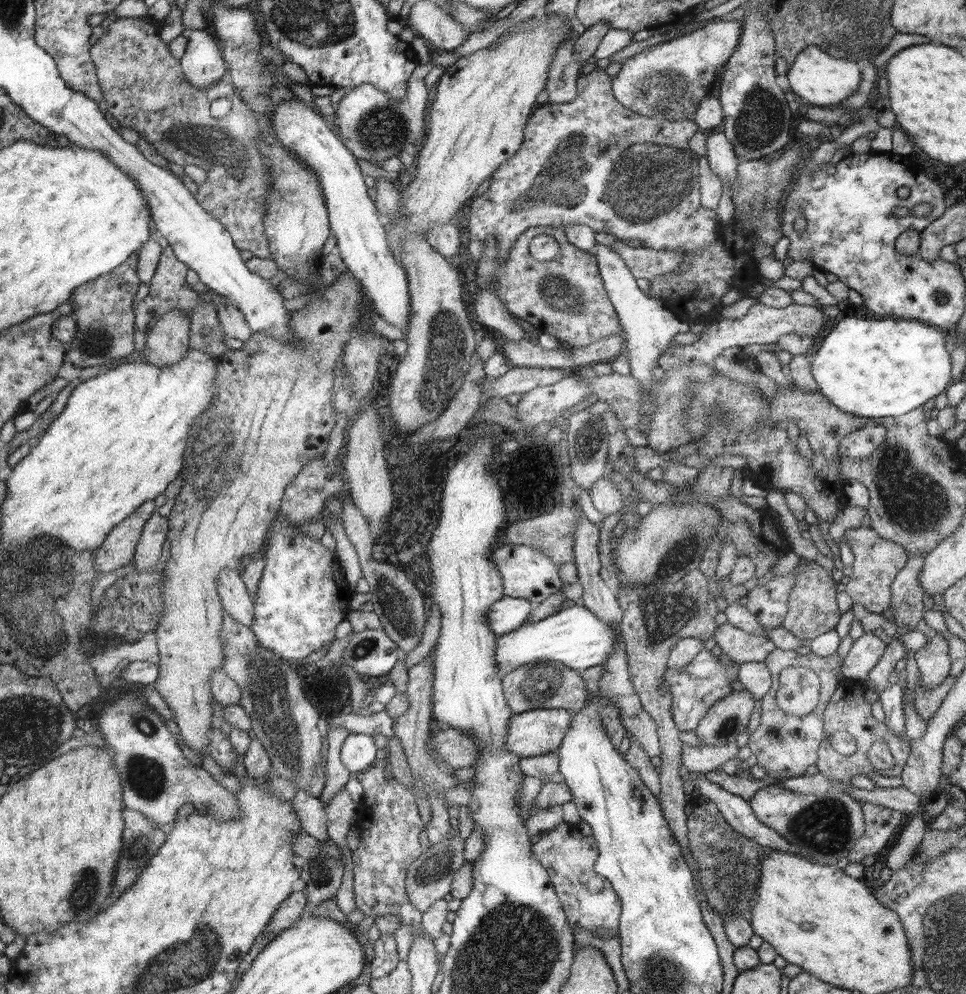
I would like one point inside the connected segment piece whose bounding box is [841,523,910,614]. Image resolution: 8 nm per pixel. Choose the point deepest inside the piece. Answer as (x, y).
(878, 562)

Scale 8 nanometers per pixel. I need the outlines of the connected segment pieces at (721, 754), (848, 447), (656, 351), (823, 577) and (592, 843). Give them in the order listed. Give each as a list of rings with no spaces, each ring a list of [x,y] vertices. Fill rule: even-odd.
[[[735,742],[724,745],[704,745],[692,747],[684,744],[681,764],[692,773],[706,774],[717,771],[721,766],[736,757],[740,746]]]
[[[870,422],[872,426],[848,434],[840,443],[839,456],[850,459],[866,459],[877,451],[889,438],[889,430],[884,426]]]
[[[596,243],[594,253],[598,259],[599,273],[606,283],[608,298],[614,304],[622,331],[626,334],[628,361],[632,369],[630,376],[640,383],[643,392],[649,392],[649,388],[654,385],[653,369],[657,366],[657,361],[674,336],[690,332],[689,324],[684,322],[680,315],[671,312],[663,302],[647,298],[636,285],[637,278],[626,266],[625,260],[614,252],[612,247]]]
[[[800,557],[799,564],[801,565],[797,568],[796,582],[789,594],[787,616],[781,626],[796,635],[796,638],[812,640],[829,630],[834,630],[834,626],[838,624],[838,618],[840,618],[840,610],[836,604],[838,582],[834,582],[830,572],[826,568],[822,568],[816,561],[805,563]]]
[[[560,823],[556,829],[540,838],[536,845],[532,845],[532,854],[546,867],[572,927],[580,925],[589,931],[598,929],[602,940],[619,936],[621,900],[611,882],[594,870],[599,856],[596,839],[581,834],[574,823]]]

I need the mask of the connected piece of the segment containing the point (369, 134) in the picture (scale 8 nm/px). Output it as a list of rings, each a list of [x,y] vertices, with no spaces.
[[[427,63],[417,66],[411,77],[405,82],[406,98],[392,100],[380,88],[372,85],[361,85],[354,89],[347,89],[347,93],[338,102],[338,109],[332,116],[344,146],[355,154],[356,158],[366,160],[372,164],[380,164],[391,156],[399,156],[407,144],[419,146],[418,140],[424,136],[424,118],[428,110],[428,90],[426,90],[426,76],[433,65]]]

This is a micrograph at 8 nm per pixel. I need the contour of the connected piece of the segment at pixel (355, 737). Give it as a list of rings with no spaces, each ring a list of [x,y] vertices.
[[[350,733],[340,749],[340,760],[350,773],[357,775],[367,769],[379,754],[380,749],[376,747],[372,735]]]

